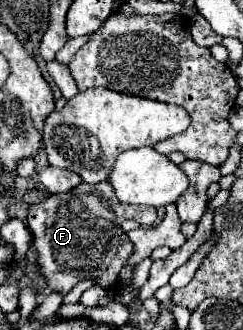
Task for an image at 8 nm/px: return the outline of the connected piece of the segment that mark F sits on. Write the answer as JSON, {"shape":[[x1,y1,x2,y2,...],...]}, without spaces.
{"shape":[[109,181,79,187,61,193,49,195,43,203,29,207,29,229,35,235,37,251,37,269,45,277,45,283,67,295,77,281,93,281,97,287,113,289,119,287,119,273,133,255,135,247,121,229,121,221,133,217,139,225,153,225,157,219,155,207,129,207,127,203,117,203,113,187]]}

